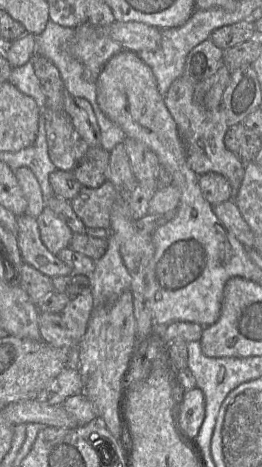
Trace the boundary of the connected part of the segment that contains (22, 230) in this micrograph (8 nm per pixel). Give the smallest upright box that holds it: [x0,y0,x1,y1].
[16,214,73,278]

